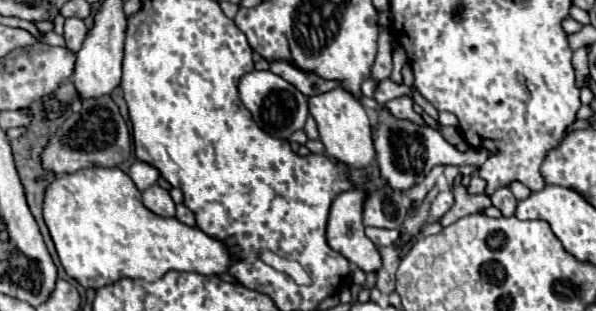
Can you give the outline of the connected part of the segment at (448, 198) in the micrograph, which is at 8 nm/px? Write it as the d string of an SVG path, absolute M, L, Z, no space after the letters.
M451 190L439 192L439 196L435 198L435 202L433 202L433 206L431 206L433 220L439 220L439 218L451 208L451 202L453 202L453 192L451 192Z

